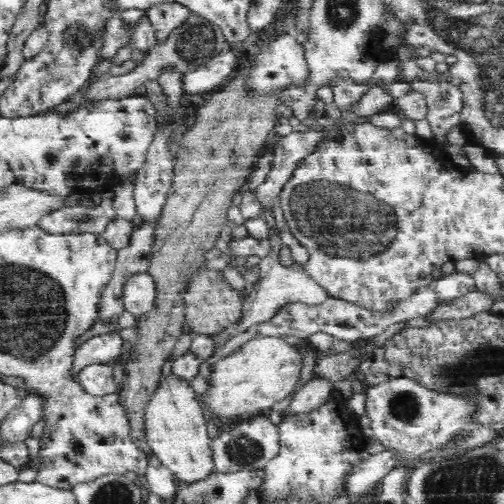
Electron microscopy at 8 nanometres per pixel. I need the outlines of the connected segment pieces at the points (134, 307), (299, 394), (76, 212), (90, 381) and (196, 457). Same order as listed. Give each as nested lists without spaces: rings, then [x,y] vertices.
[[[148,271],[129,276],[123,288],[123,299],[127,312],[136,319],[144,319],[150,312],[154,312],[157,303],[155,279]]]
[[[316,375],[297,390],[283,415],[286,413],[312,412],[312,410],[320,408],[326,400],[332,397],[333,392],[334,383],[320,377],[320,375]]]
[[[110,189],[101,192],[99,206],[86,207],[80,204],[62,207],[39,220],[39,226],[54,234],[102,234],[108,223],[116,217],[113,207],[115,192]]]
[[[96,363],[85,366],[79,373],[78,382],[91,396],[107,396],[120,392],[113,374],[113,364]]]
[[[174,375],[161,379],[158,390],[146,405],[145,433],[148,447],[181,486],[200,483],[215,471],[211,440],[206,431],[207,420],[204,406],[189,383]]]

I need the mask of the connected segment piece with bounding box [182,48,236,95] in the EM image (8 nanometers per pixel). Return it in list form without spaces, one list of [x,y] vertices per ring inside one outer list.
[[[232,48],[222,50],[220,54],[214,55],[214,58],[198,67],[196,70],[185,74],[183,77],[183,92],[188,95],[210,92],[220,82],[224,82],[228,76],[233,75],[236,64],[236,56]]]

